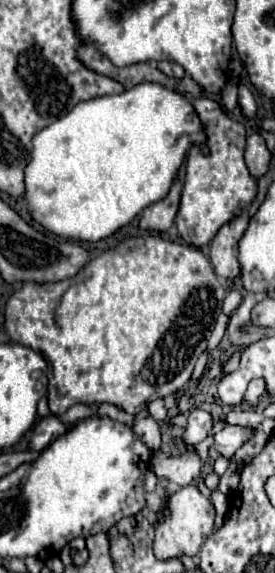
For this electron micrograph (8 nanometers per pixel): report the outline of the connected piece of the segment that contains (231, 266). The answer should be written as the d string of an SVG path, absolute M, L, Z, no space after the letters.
M242 212L228 224L224 224L214 240L210 242L210 262L216 270L216 276L234 280L240 276L240 262L236 256L236 244L240 242L240 236L244 236L244 228L248 228L250 216Z

